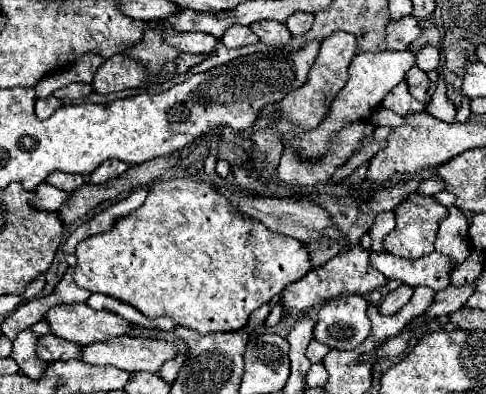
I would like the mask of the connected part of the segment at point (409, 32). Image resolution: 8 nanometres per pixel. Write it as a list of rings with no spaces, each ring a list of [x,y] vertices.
[[[415,16],[399,18],[387,24],[387,44],[389,50],[407,50],[407,46],[421,34],[421,28],[417,24]]]

